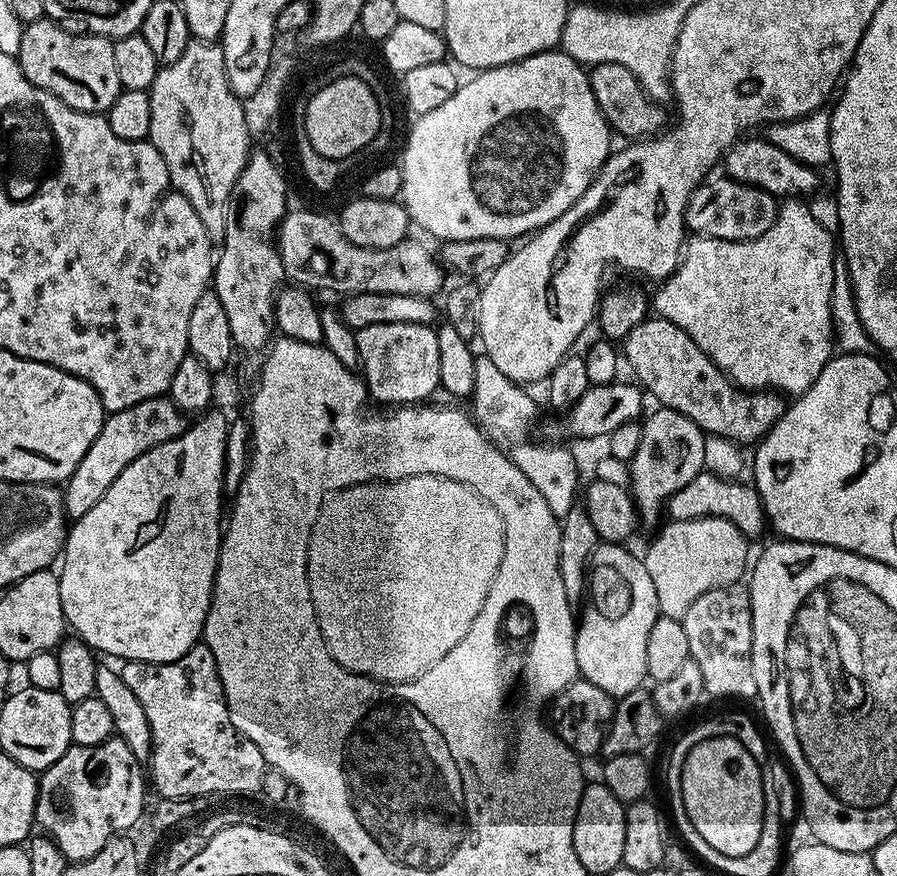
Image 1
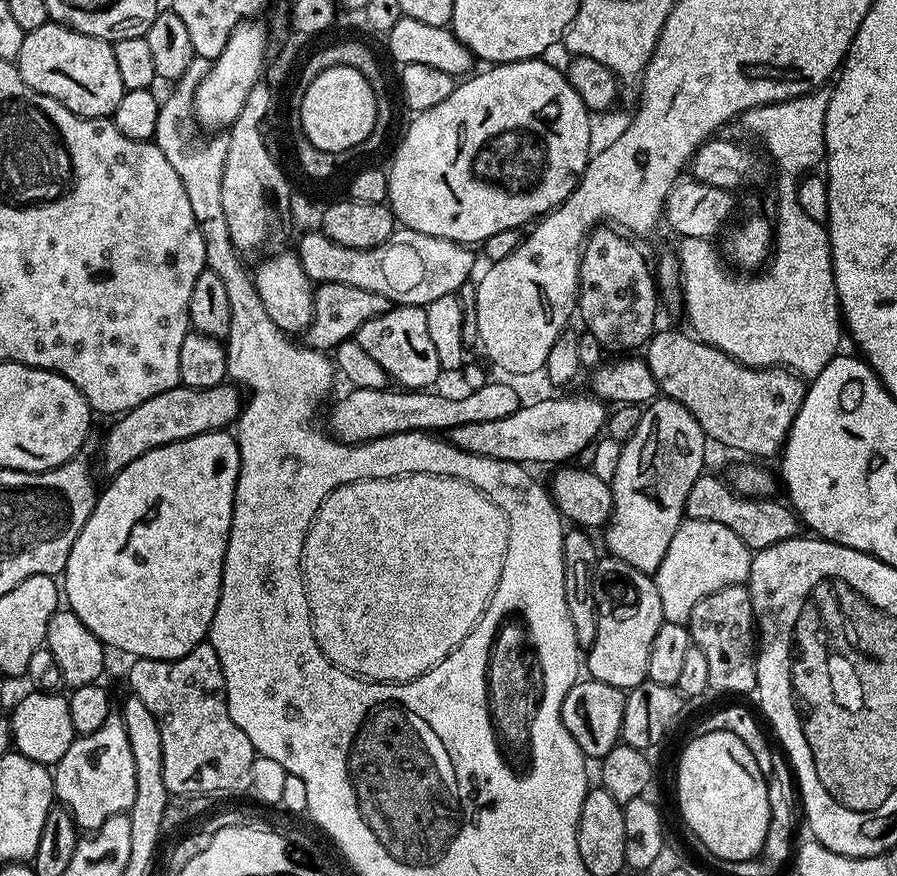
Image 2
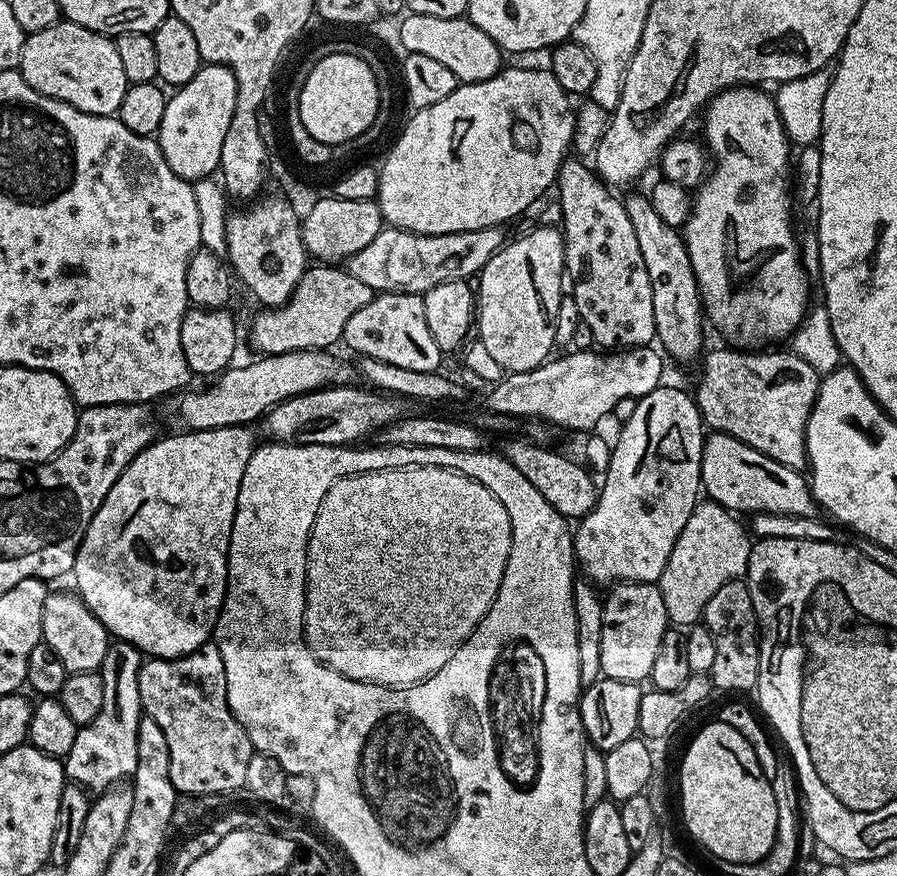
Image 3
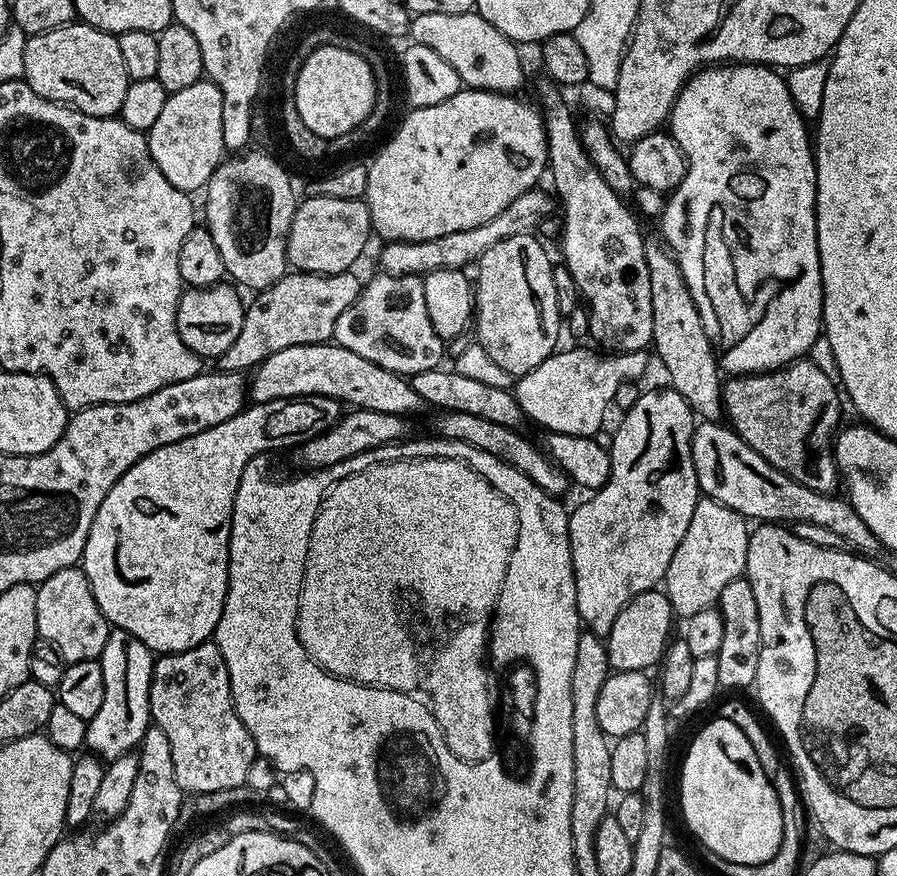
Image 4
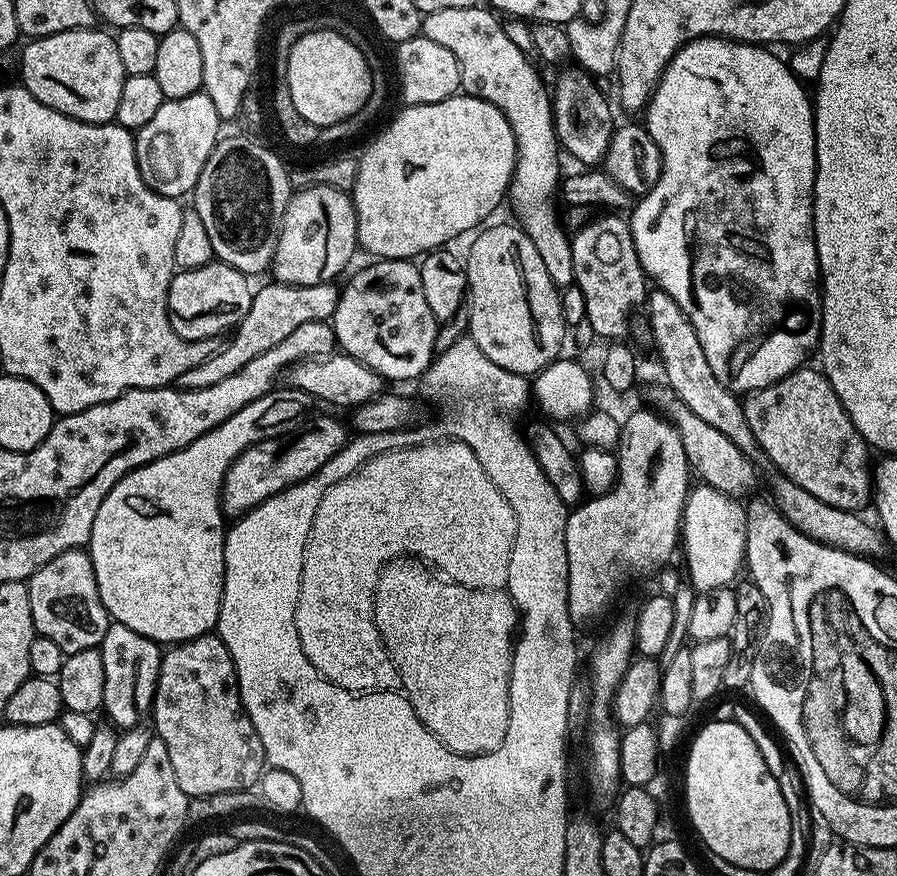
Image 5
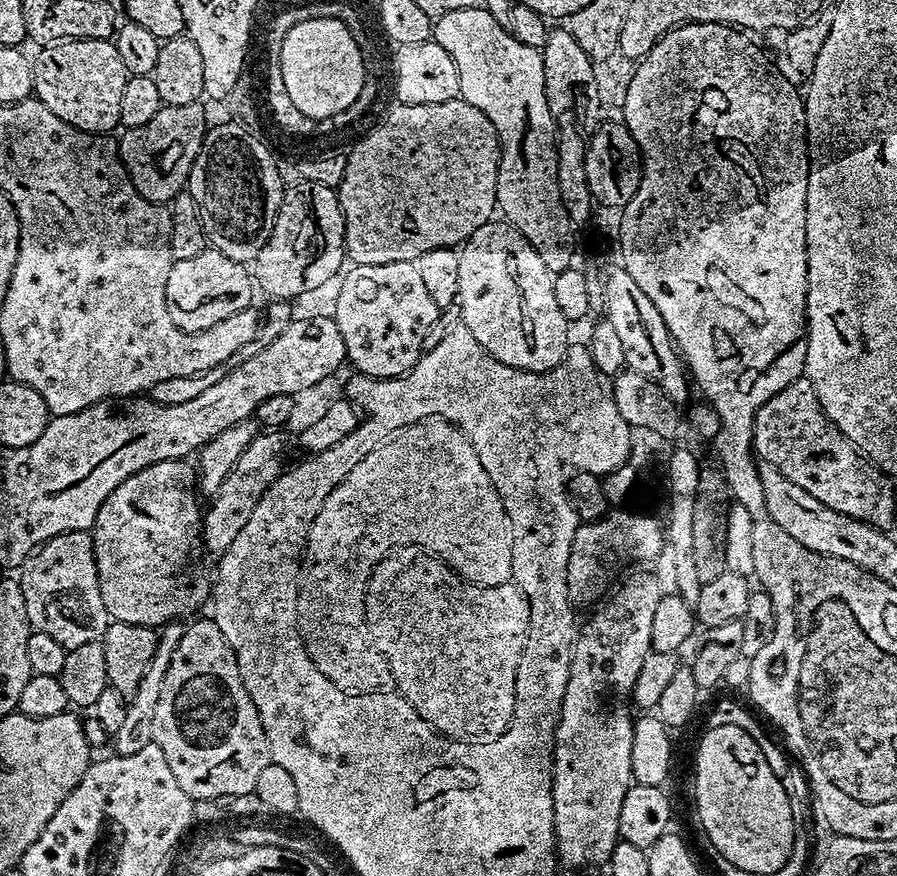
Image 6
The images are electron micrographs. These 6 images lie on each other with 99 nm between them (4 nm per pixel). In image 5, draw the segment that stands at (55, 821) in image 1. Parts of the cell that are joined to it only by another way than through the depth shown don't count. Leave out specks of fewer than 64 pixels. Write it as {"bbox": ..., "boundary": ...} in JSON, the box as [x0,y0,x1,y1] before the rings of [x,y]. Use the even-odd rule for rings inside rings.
{"bbox":[99,622,161,729],"boundary":[[[112,622],[99,649],[102,666],[106,666],[103,715],[108,715],[107,719],[117,729],[130,728],[151,713],[152,701],[156,699],[156,683],[160,677],[161,645],[138,634],[138,630],[130,630],[130,626]]]}

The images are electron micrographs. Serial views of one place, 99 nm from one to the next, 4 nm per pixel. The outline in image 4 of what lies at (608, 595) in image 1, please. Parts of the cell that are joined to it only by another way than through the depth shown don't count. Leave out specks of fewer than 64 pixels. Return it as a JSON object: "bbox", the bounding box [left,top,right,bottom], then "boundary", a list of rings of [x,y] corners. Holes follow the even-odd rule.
{"bbox":[606,590,674,672],"boundary":[[[653,590],[635,596],[621,610],[618,618],[614,618],[614,626],[606,638],[609,665],[617,672],[655,669],[661,663],[664,649],[668,647],[673,635],[672,620],[674,621],[672,603],[663,591]]]}

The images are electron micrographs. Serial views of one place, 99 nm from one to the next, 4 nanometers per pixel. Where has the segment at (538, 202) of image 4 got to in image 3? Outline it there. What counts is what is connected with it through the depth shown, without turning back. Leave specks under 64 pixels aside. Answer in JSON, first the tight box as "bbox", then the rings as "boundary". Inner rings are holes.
{"bbox":[347,227,506,294],"boundary":[[[381,227],[380,233],[358,254],[348,257],[347,271],[366,282],[373,293],[415,292],[423,294],[447,280],[468,280],[475,277],[487,265],[494,253],[506,243],[505,229],[483,228],[477,232],[455,232],[441,236],[420,236],[417,232],[405,232],[403,228]]]}

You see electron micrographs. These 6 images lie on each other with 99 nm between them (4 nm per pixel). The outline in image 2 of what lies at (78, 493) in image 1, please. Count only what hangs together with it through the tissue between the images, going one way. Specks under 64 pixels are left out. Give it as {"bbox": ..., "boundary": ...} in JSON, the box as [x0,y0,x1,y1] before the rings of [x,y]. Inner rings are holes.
{"bbox":[100,382,242,474],"boundary":[[[225,382],[213,388],[177,386],[162,394],[154,394],[154,398],[146,398],[142,406],[134,406],[129,412],[113,419],[116,421],[113,422],[112,429],[105,434],[104,445],[100,448],[105,470],[108,474],[115,474],[130,466],[134,458],[158,446],[194,438],[198,434],[219,432],[235,425],[242,407],[242,396],[239,394],[241,395],[231,383]]]}

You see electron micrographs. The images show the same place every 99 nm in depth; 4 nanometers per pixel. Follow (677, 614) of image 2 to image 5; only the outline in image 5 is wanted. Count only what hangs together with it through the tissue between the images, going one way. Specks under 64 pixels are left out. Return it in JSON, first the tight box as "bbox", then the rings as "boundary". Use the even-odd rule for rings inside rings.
{"bbox":[682,483,747,592],"boundary":[[[697,483],[689,491],[684,503],[682,556],[684,552],[687,583],[696,592],[727,588],[741,575],[740,568],[742,572],[746,564],[744,551],[747,517],[745,505],[737,497],[722,494],[720,490],[714,490],[714,486]]]}

